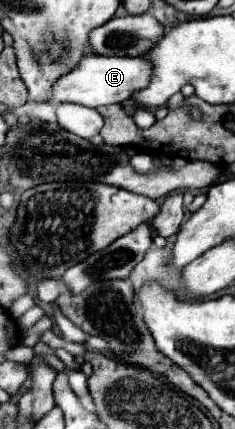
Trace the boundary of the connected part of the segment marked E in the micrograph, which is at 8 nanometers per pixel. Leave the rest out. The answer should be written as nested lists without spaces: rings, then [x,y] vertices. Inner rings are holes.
[[[86,55],[78,69],[66,73],[66,77],[58,79],[54,85],[54,97],[50,103],[70,101],[86,107],[102,107],[112,103],[122,103],[130,99],[132,93],[144,89],[152,77],[152,63],[146,57],[114,57],[114,55]]]

